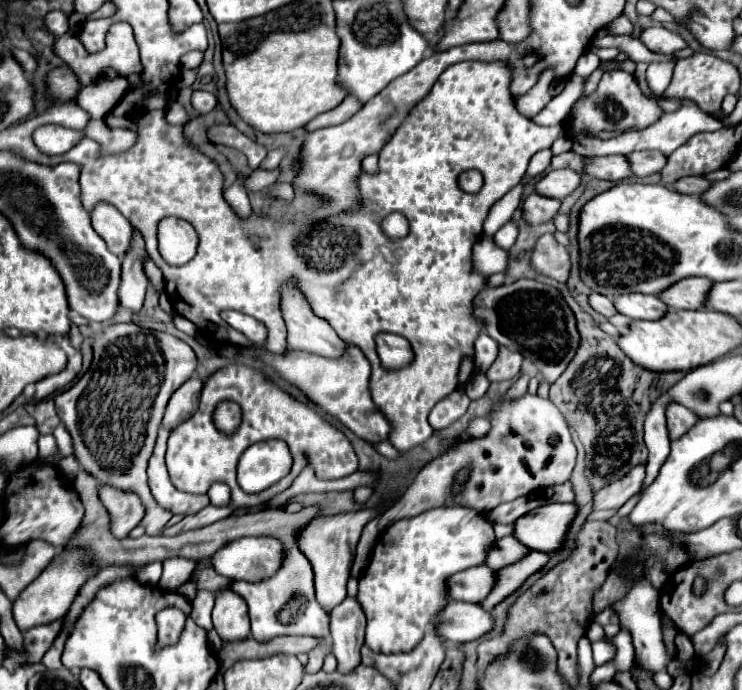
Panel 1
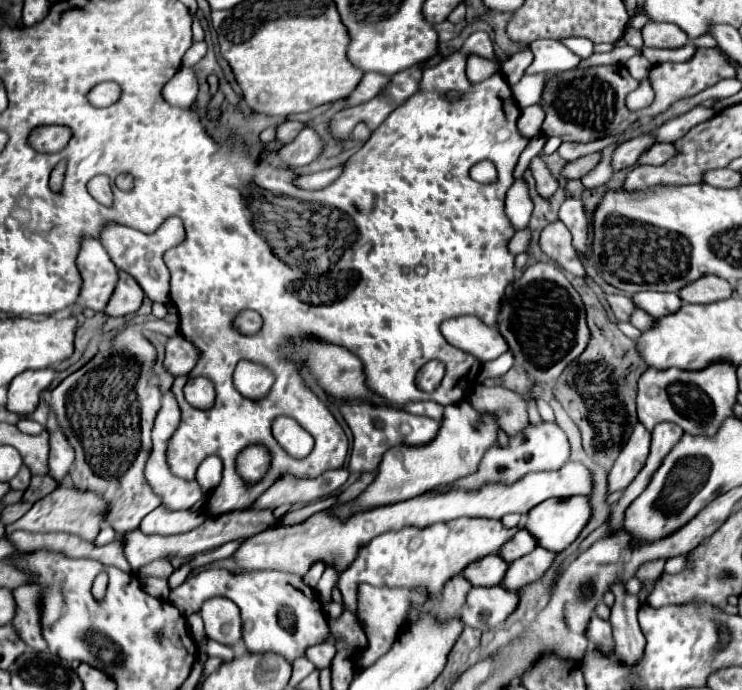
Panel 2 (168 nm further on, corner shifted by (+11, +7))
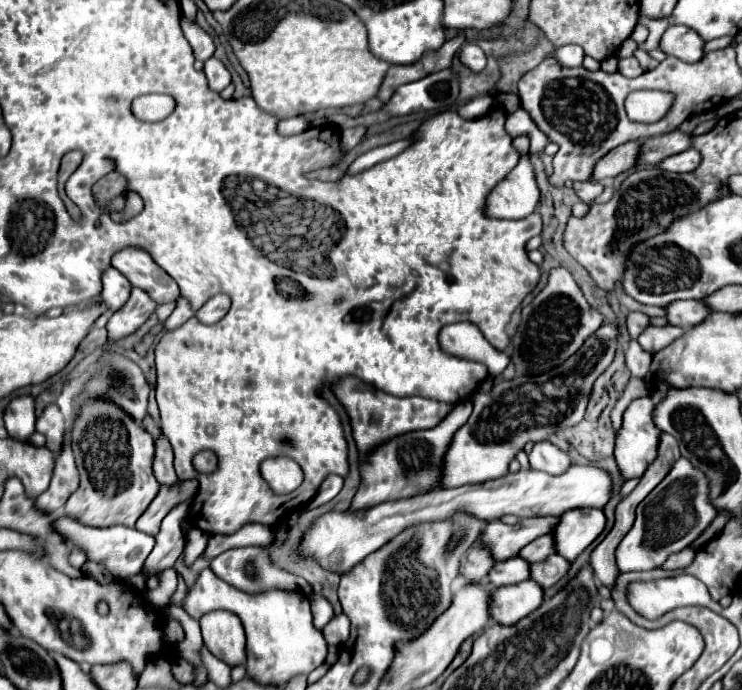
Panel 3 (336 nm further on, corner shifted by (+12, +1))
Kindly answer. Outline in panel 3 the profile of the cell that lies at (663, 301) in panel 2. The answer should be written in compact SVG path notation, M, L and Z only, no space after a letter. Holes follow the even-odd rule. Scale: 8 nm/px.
M672 301L672 305L664 307L664 311L670 325L688 329L690 325L696 325L696 321L704 321L710 309L704 301Z

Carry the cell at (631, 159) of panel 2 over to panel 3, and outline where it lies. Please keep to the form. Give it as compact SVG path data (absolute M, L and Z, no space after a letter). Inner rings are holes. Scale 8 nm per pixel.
M668 131L660 137L652 137L644 141L644 149L640 149L640 161L638 165L656 165L664 157L682 153L690 147L690 135L682 131Z

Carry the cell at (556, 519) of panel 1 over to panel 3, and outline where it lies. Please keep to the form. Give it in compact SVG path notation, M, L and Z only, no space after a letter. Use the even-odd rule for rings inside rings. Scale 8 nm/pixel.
M570 509L556 525L556 553L574 561L604 529L606 517L600 509Z

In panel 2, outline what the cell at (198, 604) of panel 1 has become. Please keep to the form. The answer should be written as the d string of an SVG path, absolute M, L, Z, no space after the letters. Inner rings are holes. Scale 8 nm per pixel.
M193 613L193 615L189 615L189 617L187 617L187 627L189 627L189 631L191 631L191 635L193 635L193 639L195 639L195 641L203 641L203 639L205 639L203 619L201 619L201 615L199 615L199 613Z

